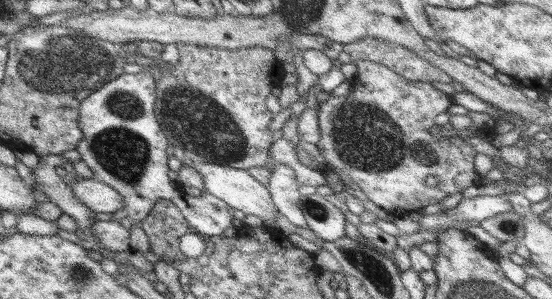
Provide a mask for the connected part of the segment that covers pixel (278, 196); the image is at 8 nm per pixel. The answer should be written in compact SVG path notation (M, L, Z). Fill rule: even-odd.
M284 164L276 165L271 170L267 187L276 211L294 226L308 229L299 206L301 194L298 192L299 181L295 170Z

